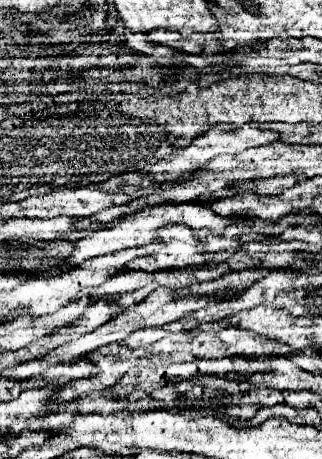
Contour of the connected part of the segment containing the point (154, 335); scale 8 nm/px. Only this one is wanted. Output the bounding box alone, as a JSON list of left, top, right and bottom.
[119,321,200,349]

